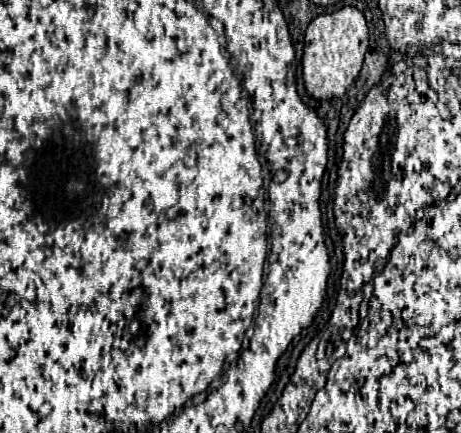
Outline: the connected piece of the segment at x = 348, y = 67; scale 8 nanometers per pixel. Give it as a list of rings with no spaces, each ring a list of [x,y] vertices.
[[[343,6],[331,14],[317,16],[305,32],[305,50],[301,60],[307,94],[315,100],[341,98],[359,76],[367,48],[369,48],[369,30],[365,16],[357,8]]]

